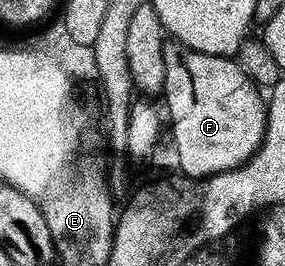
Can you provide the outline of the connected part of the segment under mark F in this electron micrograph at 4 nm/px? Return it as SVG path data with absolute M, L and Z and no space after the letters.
M171 40L164 51L164 71L168 133L174 136L174 153L185 176L211 177L240 167L262 145L267 102L237 60L198 53Z

